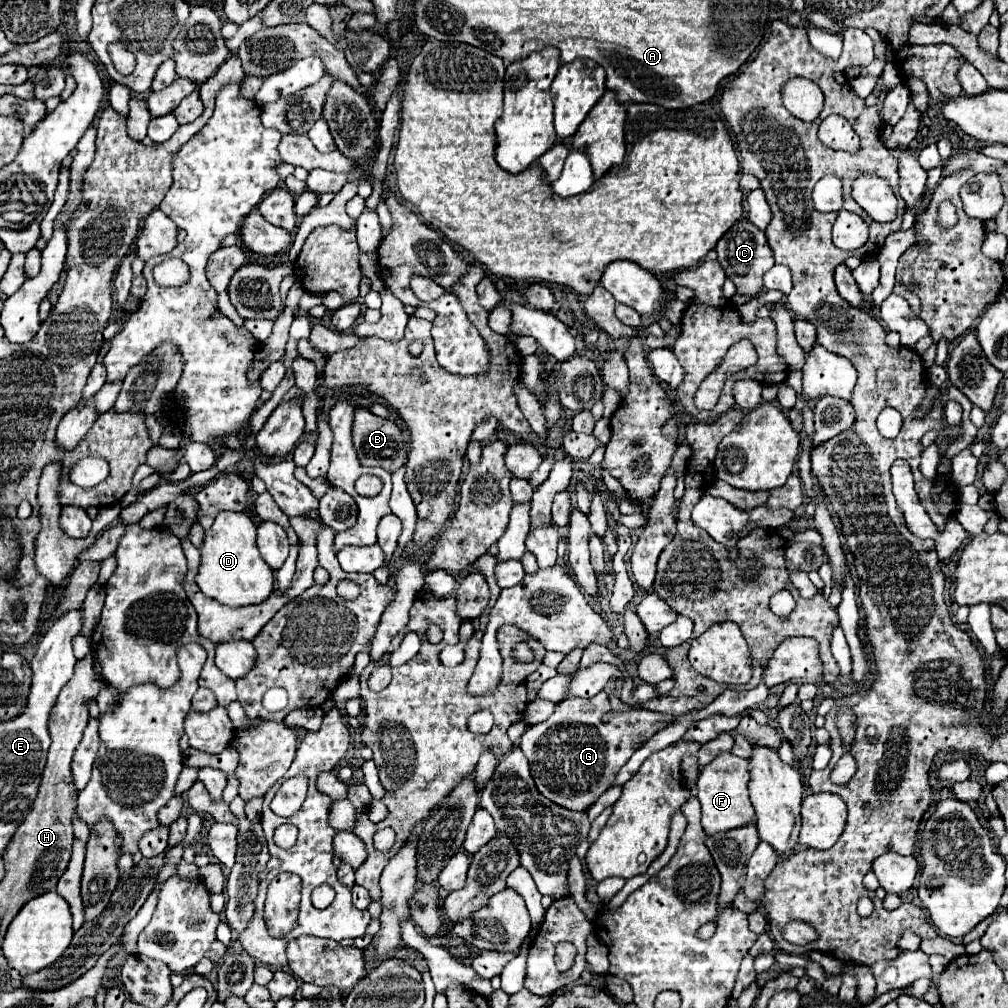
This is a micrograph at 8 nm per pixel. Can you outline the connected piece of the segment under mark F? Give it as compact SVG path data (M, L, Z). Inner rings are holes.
M731 751L717 755L717 759L713 759L709 765L701 769L699 779L697 779L697 789L699 789L697 799L701 803L701 815L703 815L701 825L707 835L715 835L719 831L729 831L729 829L739 829L755 821L755 811L747 795L747 781L749 781L747 759L737 757Z

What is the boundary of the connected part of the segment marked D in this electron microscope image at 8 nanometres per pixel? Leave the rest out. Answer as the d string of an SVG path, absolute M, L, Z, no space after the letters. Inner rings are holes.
M221 511L211 529L205 531L205 541L201 545L201 567L195 581L207 597L229 607L243 607L263 603L273 593L273 569L267 567L259 555L255 531L257 527L249 515L235 511Z

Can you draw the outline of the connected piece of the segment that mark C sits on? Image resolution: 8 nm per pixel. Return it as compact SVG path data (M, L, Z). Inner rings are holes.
M739 219L717 243L715 247L719 255L719 263L725 269L725 275L735 283L737 295L757 297L763 291L763 275L775 265L773 251L767 243L765 233L759 227L753 227L749 219Z

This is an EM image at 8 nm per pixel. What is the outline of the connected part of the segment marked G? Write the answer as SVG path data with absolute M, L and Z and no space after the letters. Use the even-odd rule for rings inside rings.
M601 691L593 697L569 697L557 703L547 721L525 729L519 747L529 759L531 775L541 795L561 807L587 811L613 785L619 769L629 761L633 751L671 721L675 717L647 709L611 715L609 697Z

